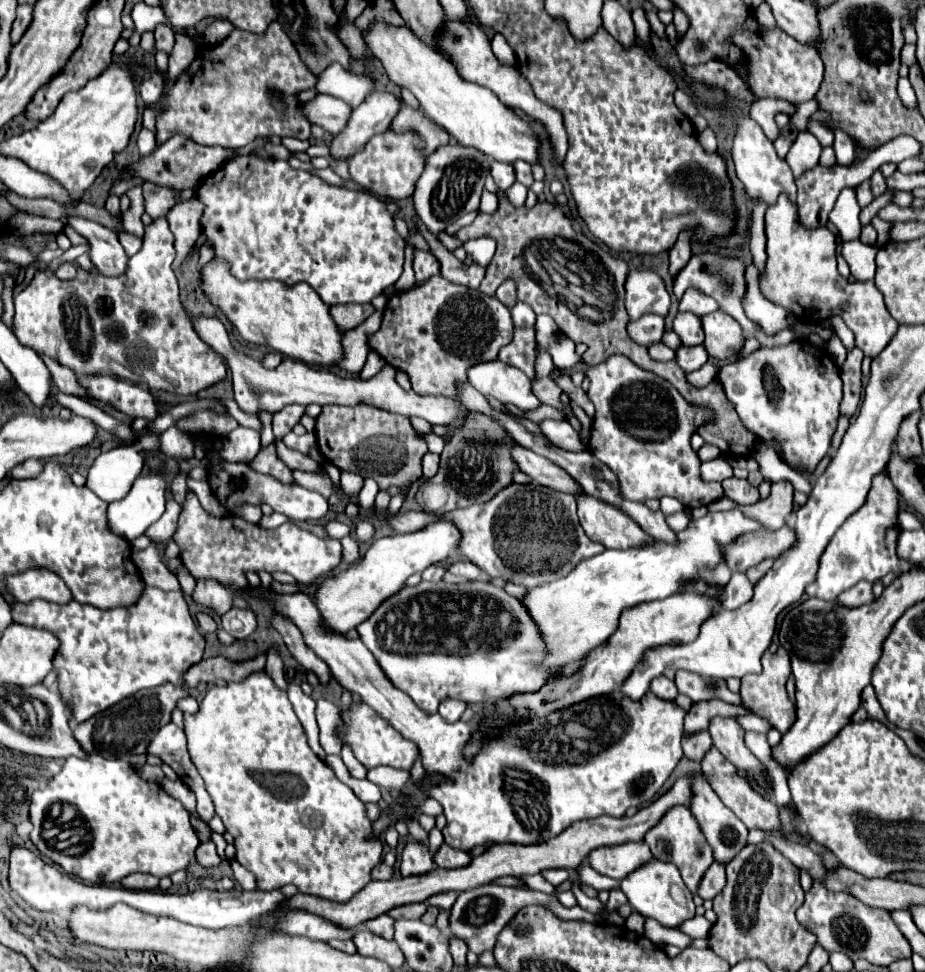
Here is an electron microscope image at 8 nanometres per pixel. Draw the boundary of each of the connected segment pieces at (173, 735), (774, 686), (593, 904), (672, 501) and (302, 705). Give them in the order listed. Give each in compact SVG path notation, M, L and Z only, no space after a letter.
M166 724L160 728L160 732L154 736L152 744L148 746L148 752L162 758L164 764L168 764L178 778L196 794L198 798L198 814L204 822L208 822L214 816L214 804L204 788L204 780L196 772L196 766L192 764L188 750L186 750L186 736L184 730L180 730L176 724Z
M778 648L778 652L770 654L766 652L762 656L762 674L760 676L746 676L742 680L742 686L740 686L740 698L742 698L742 706L746 710L750 710L752 714L764 718L770 722L772 728L776 728L780 734L786 734L790 730L790 726L794 724L794 712L796 712L796 706L794 702L788 698L786 694L787 680L791 676L791 662L788 652L784 648Z
M574 882L572 892L576 894L578 904L580 904L582 908L586 908L588 912L592 912L592 914L600 914L600 912L604 910L604 904L602 904L600 900L596 900L596 898L588 898L588 896L586 896L586 894L580 890L580 882Z
M664 496L664 498L660 498L660 510L664 512L664 516L670 516L670 514L674 514L674 512L682 512L684 506L682 506L676 498Z
M290 682L286 690L288 690L288 698L290 698L292 706L294 706L296 716L304 724L304 730L306 730L310 748L316 752L316 756L320 760L324 760L326 758L326 752L322 750L322 746L318 742L318 724L316 724L316 716L314 716L314 698L308 696L308 694L304 694L302 688L300 688L300 684L294 684L294 682Z

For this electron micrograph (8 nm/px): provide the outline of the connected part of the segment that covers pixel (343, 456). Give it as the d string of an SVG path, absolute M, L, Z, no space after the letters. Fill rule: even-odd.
M334 404L322 406L322 414L316 418L316 442L326 462L342 470L360 472L364 478L374 478L380 490L420 480L420 460L428 452L426 440L412 428L410 418L388 416L388 412L376 412L376 408L344 408Z

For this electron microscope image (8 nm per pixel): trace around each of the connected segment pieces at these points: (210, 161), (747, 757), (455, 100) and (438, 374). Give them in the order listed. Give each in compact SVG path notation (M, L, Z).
M172 136L172 140L164 142L154 154L145 159L138 160L138 176L144 181L154 182L160 186L168 186L177 190L184 190L200 184L208 174L216 172L222 162L232 160L236 154L232 148L222 148L222 146L202 146L196 144L184 136Z
M714 718L708 730L720 754L748 776L752 790L758 792L762 798L772 800L772 780L764 764L744 746L744 730L738 726L738 722L734 718Z
M372 20L366 28L364 42L372 56L382 62L388 78L400 88L410 90L418 98L420 108L444 130L448 130L456 142L462 146L472 146L498 162L538 162L538 140L534 138L528 122L500 104L500 100L496 100L496 96L492 96L492 92L486 88L462 80L456 68L452 68L452 64L440 52L434 52L434 48L418 40L408 26Z
M432 276L416 288L396 292L384 310L380 328L368 336L368 346L392 364L406 372L412 390L420 396L440 394L456 396L456 382L466 380L470 364L494 360L498 350L512 340L512 318L498 298L484 296L476 290L452 284L442 276Z

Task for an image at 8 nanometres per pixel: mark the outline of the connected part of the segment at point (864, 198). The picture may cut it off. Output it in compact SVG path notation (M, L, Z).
M866 180L864 184L860 184L860 188L856 188L856 200L858 200L858 204L864 208L864 206L868 206L872 200L874 200L874 196L872 196L872 192L870 192L870 182Z

